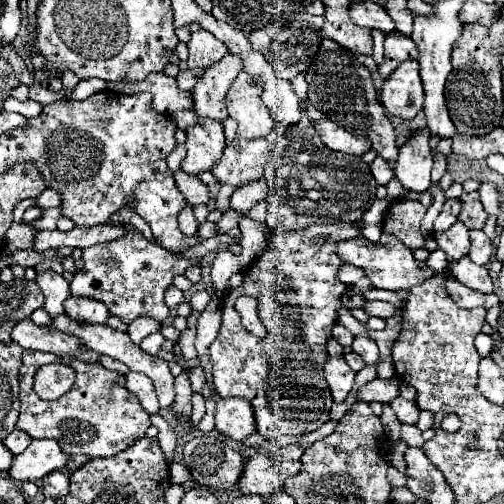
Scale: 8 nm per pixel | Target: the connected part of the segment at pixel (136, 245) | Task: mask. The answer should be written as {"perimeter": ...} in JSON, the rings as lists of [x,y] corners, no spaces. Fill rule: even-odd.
{"perimeter":[[[129,226],[129,234],[123,238],[85,248],[83,260],[85,266],[71,282],[71,294],[99,298],[109,308],[109,314],[117,316],[125,324],[131,324],[139,316],[149,316],[163,322],[169,316],[163,292],[173,284],[177,274],[183,274],[189,266],[197,266],[197,262],[177,258],[173,252],[147,242],[133,226]]]}

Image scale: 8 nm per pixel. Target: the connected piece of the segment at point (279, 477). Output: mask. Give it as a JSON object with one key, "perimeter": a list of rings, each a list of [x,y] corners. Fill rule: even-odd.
{"perimeter":[[[261,450],[247,460],[237,488],[243,494],[259,494],[267,498],[281,490],[285,480],[295,476],[299,470],[301,462],[273,462],[269,460],[269,452]]]}

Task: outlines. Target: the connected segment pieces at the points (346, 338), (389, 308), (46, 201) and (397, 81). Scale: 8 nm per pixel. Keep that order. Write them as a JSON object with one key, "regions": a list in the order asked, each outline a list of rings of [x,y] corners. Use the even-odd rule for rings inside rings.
{"regions":[[[[335,324],[333,330],[331,330],[331,334],[333,334],[333,338],[335,338],[341,346],[351,346],[351,342],[353,342],[353,334],[351,334],[345,326],[341,326],[341,324]]],[[[365,302],[363,304],[363,310],[369,314],[369,316],[379,316],[379,318],[389,318],[397,312],[397,308],[389,302]]],[[[45,190],[45,192],[41,192],[37,198],[35,198],[35,206],[37,208],[41,208],[41,210],[47,210],[47,208],[57,208],[61,204],[61,198],[59,198],[59,194],[55,192],[55,190]]],[[[403,62],[383,82],[379,102],[389,116],[415,118],[423,108],[423,86],[417,74],[417,62]]]]}

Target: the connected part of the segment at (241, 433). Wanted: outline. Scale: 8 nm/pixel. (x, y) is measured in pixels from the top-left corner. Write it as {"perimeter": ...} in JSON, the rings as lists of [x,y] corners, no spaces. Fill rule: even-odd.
{"perimeter":[[[219,398],[215,410],[215,428],[227,438],[239,442],[255,432],[255,416],[245,398]]]}

